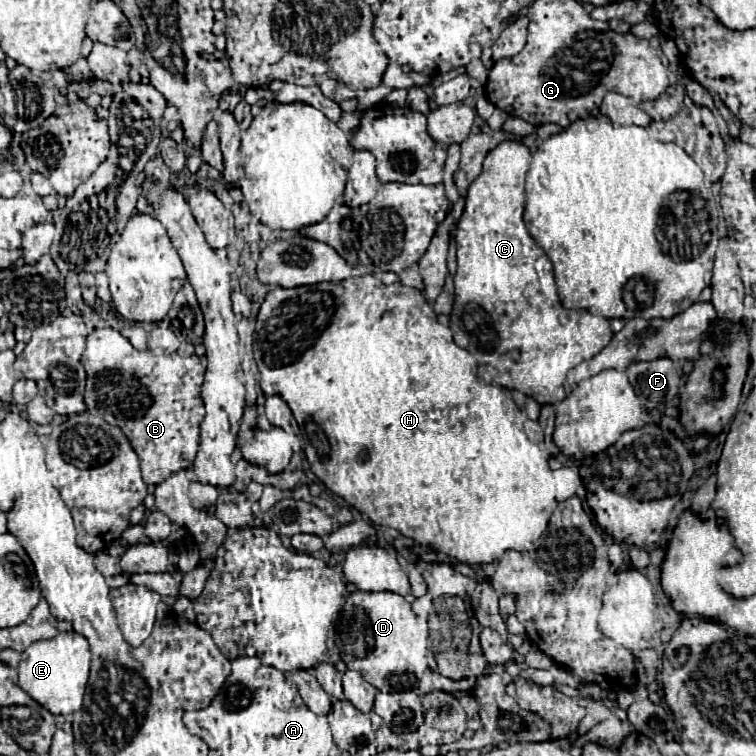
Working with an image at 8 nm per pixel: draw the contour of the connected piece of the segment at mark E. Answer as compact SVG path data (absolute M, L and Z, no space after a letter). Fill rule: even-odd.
M68 631L58 633L54 639L36 641L26 651L20 653L18 663L18 687L38 701L52 715L70 715L76 713L82 705L90 672L90 649L82 635Z

